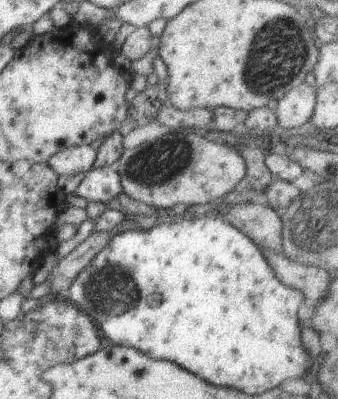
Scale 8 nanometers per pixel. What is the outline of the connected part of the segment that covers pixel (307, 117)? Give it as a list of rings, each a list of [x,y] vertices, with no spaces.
[[[306,82],[290,90],[276,104],[276,121],[282,128],[298,128],[309,124],[317,102],[316,86]]]

